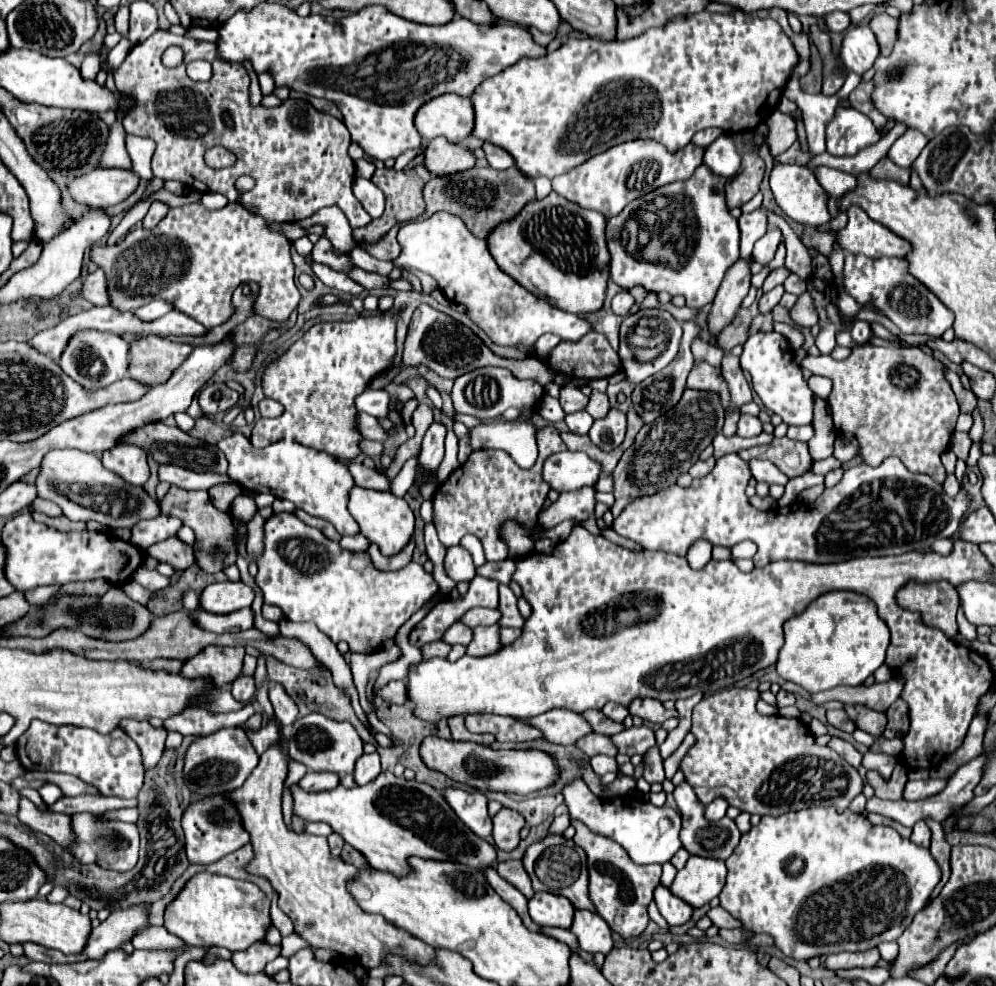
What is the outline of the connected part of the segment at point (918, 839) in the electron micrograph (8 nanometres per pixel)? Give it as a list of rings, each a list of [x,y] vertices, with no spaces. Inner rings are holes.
[[[919,820],[919,822],[913,826],[911,840],[913,840],[917,846],[923,846],[923,848],[929,848],[929,846],[931,846],[931,830],[929,830],[929,826],[927,826],[925,820]]]

